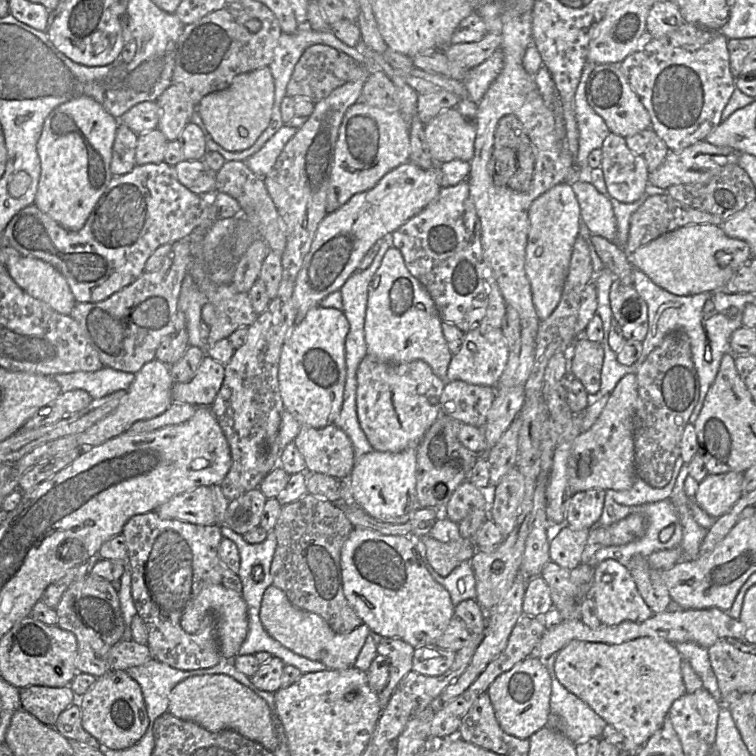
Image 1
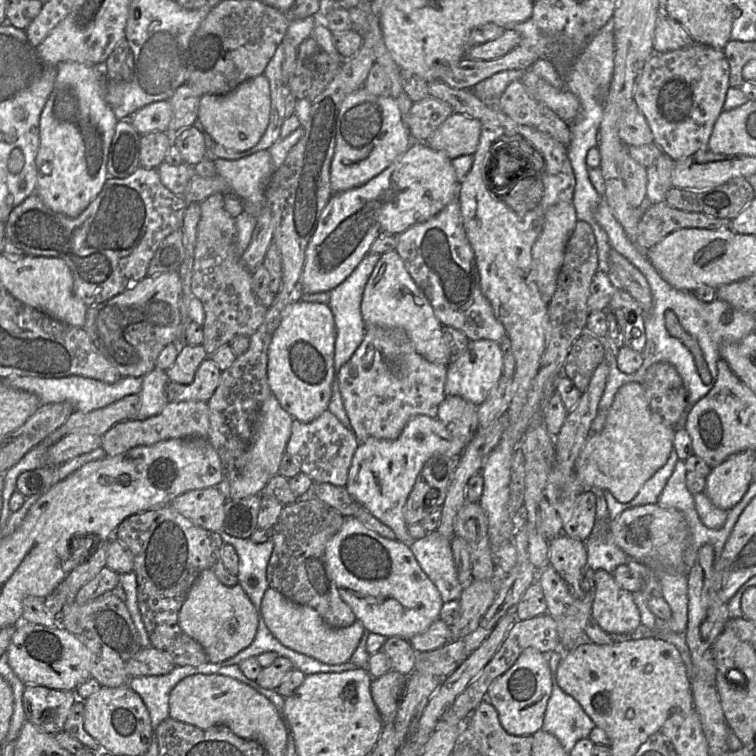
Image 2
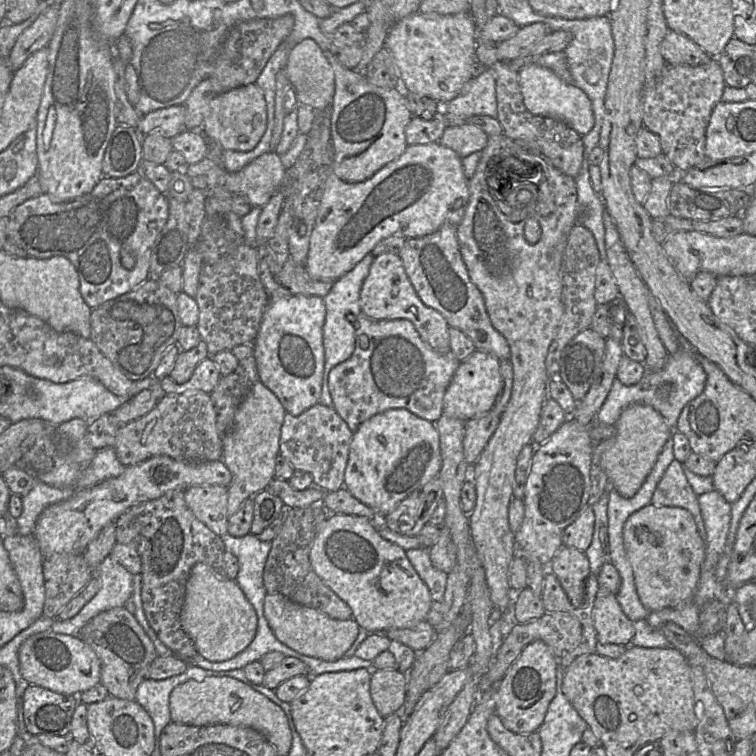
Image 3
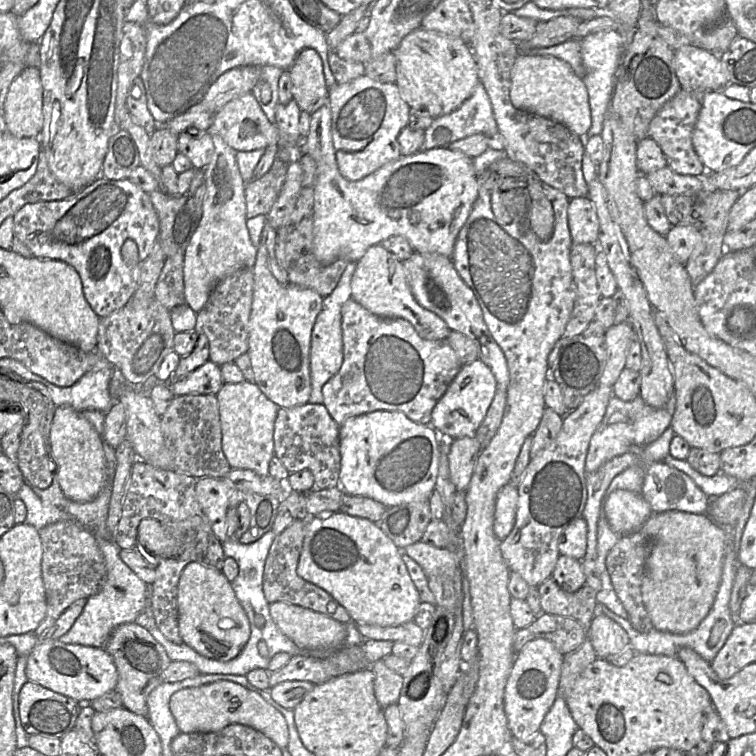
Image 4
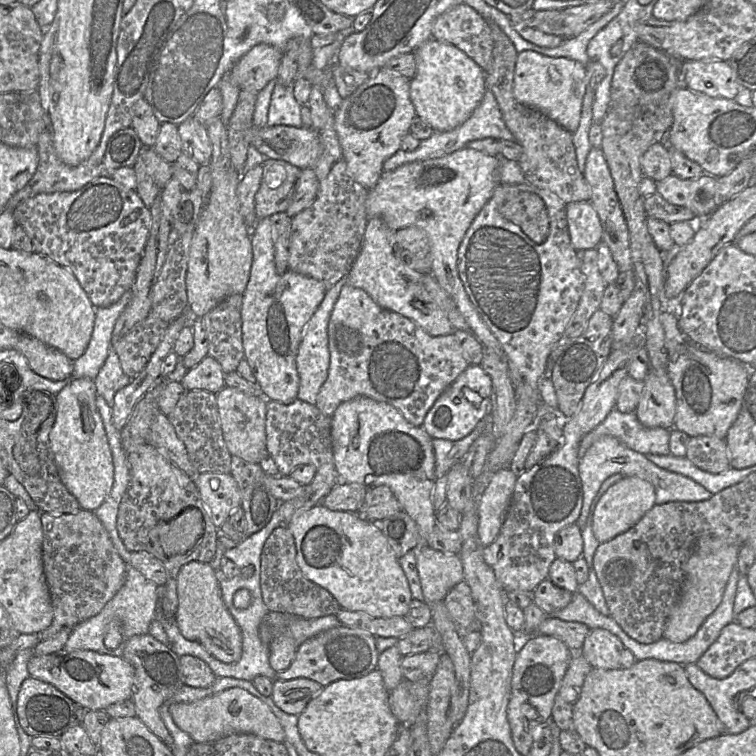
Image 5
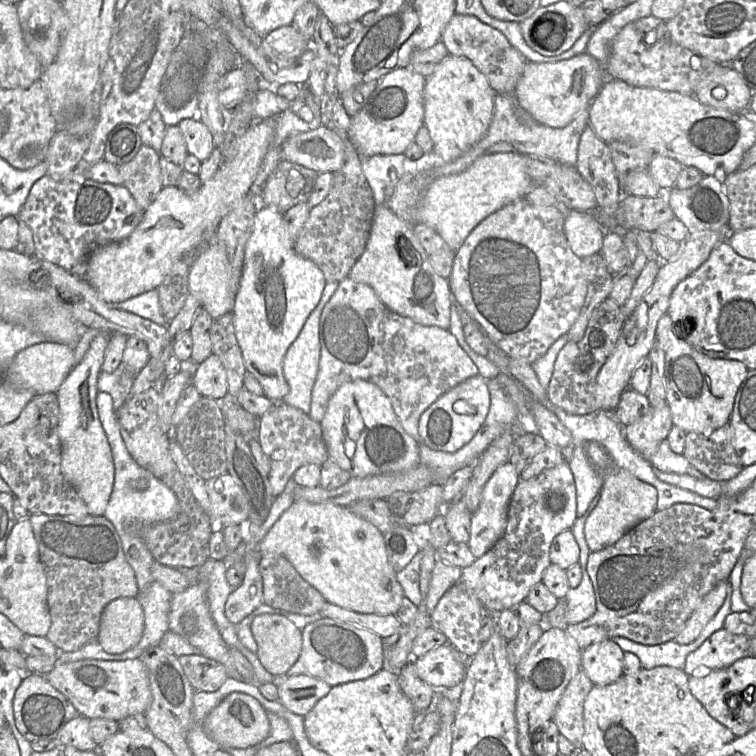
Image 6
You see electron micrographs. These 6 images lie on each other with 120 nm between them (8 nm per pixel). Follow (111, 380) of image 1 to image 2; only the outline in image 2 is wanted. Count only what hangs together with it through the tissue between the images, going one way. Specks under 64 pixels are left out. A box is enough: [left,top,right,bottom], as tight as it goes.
[1,375,143,413]

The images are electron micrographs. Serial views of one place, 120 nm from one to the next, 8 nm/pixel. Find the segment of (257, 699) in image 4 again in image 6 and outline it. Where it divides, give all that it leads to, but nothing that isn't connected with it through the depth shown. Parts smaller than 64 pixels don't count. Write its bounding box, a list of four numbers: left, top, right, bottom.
[204,692,270,749]

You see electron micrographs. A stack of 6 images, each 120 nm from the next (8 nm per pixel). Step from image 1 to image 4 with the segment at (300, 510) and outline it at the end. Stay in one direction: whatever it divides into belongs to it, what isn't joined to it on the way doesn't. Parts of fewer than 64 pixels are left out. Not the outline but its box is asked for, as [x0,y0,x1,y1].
[264,518,351,624]

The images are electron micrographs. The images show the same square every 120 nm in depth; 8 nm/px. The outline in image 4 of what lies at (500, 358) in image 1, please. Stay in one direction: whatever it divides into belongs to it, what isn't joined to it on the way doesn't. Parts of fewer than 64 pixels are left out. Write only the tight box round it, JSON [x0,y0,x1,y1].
[431,359,497,439]

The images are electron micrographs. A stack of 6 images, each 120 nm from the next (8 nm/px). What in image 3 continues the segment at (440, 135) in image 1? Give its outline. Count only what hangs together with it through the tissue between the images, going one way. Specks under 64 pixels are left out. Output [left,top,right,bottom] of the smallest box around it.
[438,122,488,158]

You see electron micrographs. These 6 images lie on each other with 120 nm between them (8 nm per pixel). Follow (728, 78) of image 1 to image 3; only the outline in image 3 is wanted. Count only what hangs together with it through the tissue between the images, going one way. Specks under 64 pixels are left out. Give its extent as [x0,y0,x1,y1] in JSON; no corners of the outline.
[643,58,724,173]

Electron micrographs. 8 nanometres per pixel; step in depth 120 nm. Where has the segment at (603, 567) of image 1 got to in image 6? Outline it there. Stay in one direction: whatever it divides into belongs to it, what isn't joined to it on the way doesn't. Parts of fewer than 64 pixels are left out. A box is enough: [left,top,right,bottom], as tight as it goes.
[581,639,624,686]

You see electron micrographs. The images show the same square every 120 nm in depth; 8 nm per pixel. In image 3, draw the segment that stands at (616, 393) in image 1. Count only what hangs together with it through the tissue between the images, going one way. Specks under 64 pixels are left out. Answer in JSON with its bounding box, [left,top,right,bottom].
[600,404,673,497]

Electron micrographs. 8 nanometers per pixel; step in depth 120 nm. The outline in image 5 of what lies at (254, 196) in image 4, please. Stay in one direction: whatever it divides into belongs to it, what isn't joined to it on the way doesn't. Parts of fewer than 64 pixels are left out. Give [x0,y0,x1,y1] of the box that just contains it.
[255,159,301,219]

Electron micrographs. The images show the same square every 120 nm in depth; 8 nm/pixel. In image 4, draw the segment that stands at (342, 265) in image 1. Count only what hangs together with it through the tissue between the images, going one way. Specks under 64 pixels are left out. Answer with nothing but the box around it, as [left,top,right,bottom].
[302,104,478,265]

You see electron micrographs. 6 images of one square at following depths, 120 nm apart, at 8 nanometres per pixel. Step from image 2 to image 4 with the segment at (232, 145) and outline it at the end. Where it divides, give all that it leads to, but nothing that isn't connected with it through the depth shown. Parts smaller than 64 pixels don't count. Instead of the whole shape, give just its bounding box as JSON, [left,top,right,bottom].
[206,92,280,151]

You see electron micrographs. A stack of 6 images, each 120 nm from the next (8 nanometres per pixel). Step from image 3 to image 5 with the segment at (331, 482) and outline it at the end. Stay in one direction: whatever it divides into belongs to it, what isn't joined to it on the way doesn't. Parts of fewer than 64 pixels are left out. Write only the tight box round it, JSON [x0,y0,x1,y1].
[266,398,335,476]

